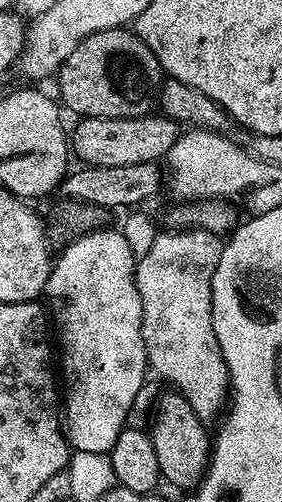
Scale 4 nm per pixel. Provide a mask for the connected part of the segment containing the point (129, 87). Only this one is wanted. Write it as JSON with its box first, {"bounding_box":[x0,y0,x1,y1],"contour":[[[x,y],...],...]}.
{"bounding_box":[56,28,160,118],"contour":[[[123,28],[96,32],[88,36],[76,48],[61,66],[56,74],[58,86],[62,89],[60,102],[74,113],[74,116],[84,118],[144,118],[155,109],[156,95],[160,90],[160,67],[156,56],[140,40],[133,29]]]}

